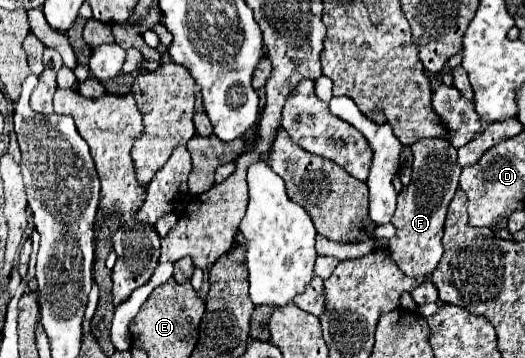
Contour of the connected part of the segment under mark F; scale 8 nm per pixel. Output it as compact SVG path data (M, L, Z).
M423 138L411 146L413 150L413 176L409 186L397 198L397 212L391 224L397 228L389 238L391 260L407 274L431 274L443 254L443 222L451 198L459 186L461 166L457 164L457 150L445 138Z

